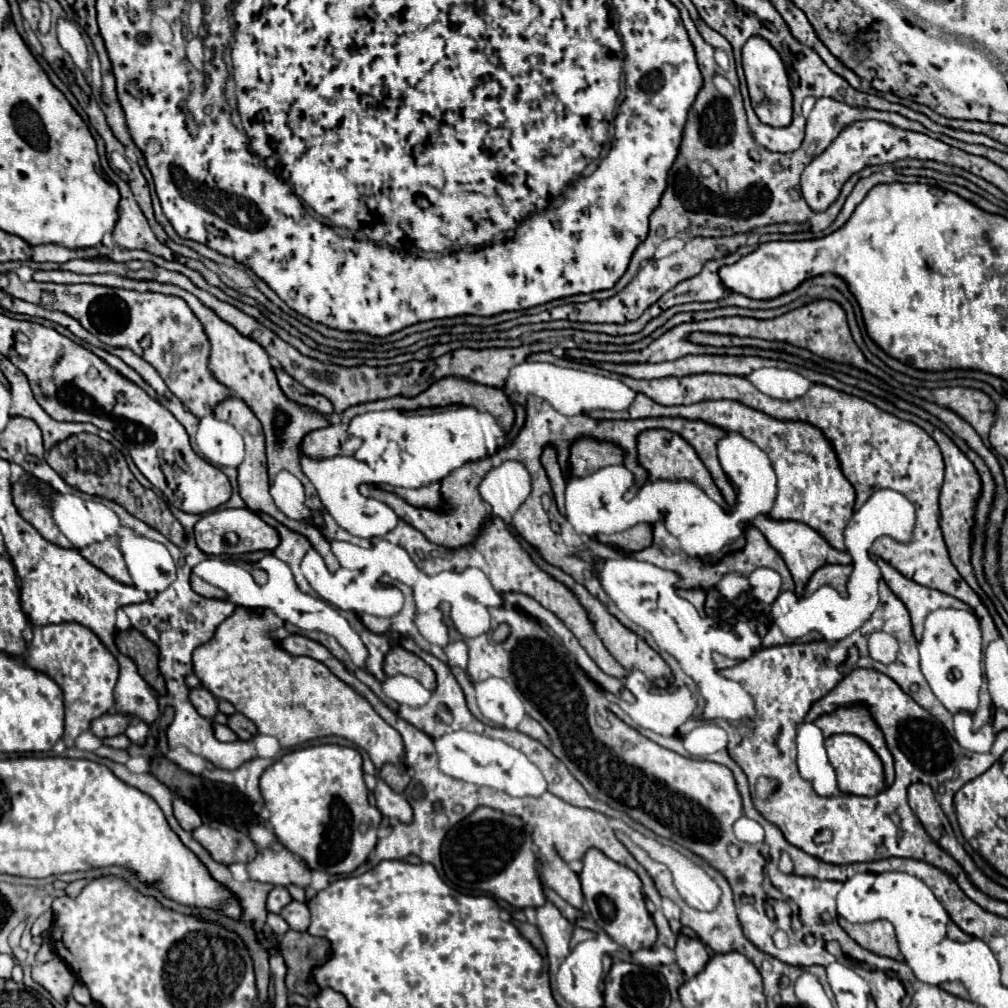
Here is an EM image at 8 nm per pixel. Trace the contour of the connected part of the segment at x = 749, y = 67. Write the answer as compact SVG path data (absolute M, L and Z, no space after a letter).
M753 36L743 46L743 70L749 86L749 96L755 114L763 124L789 126L793 116L793 94L789 88L789 76L779 52L761 36Z

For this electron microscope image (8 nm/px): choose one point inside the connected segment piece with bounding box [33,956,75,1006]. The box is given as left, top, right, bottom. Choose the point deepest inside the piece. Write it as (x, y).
(55, 976)

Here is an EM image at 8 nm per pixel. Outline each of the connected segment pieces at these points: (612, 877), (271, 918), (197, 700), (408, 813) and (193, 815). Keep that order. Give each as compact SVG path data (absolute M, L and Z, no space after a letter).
M591 848L583 858L583 870L579 874L579 880L591 916L611 936L611 940L615 940L619 946L627 948L629 952L651 948L655 944L657 928L653 924L651 914L645 908L643 884L631 868L607 858L601 850Z
M273 912L267 914L267 926L269 926L277 936L283 936L283 934L289 930L287 922L285 922L279 914L273 914Z
M203 686L191 688L191 690L189 690L189 700L191 700L191 704L195 706L195 710L197 710L201 716L205 716L205 718L215 718L215 714L219 712L219 710L217 710L217 700L215 700L215 696L213 696L209 690L205 690Z
M383 780L377 782L375 798L377 798L377 808L381 810L383 816L399 820L403 824L411 824L413 822L413 810L409 806L407 798L403 794L393 792Z
M177 796L177 798L173 800L173 808L175 808L175 818L179 820L179 824L181 824L185 830L191 832L191 830L195 830L195 828L201 826L201 816L198 811L192 804L185 802L183 798Z

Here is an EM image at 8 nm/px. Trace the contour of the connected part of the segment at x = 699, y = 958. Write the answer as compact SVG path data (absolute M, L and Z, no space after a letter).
M683 934L677 938L675 956L677 956L677 964L683 970L687 980L697 976L709 962L709 952L707 952L705 944L697 938L689 938Z

